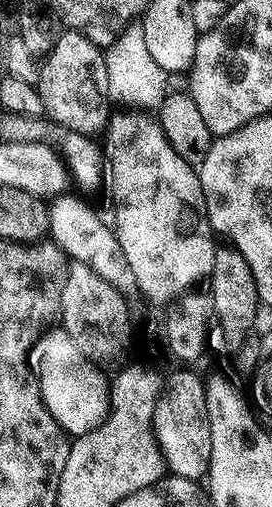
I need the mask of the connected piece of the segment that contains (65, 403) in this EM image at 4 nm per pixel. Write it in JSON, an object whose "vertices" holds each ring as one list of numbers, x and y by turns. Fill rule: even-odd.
{"vertices":[[48,329,42,338,35,341,30,361,33,363,33,373,39,383,43,404,64,434,88,434,105,421,107,411,111,409,109,378,103,375,106,373,100,367,79,351,66,330]]}

